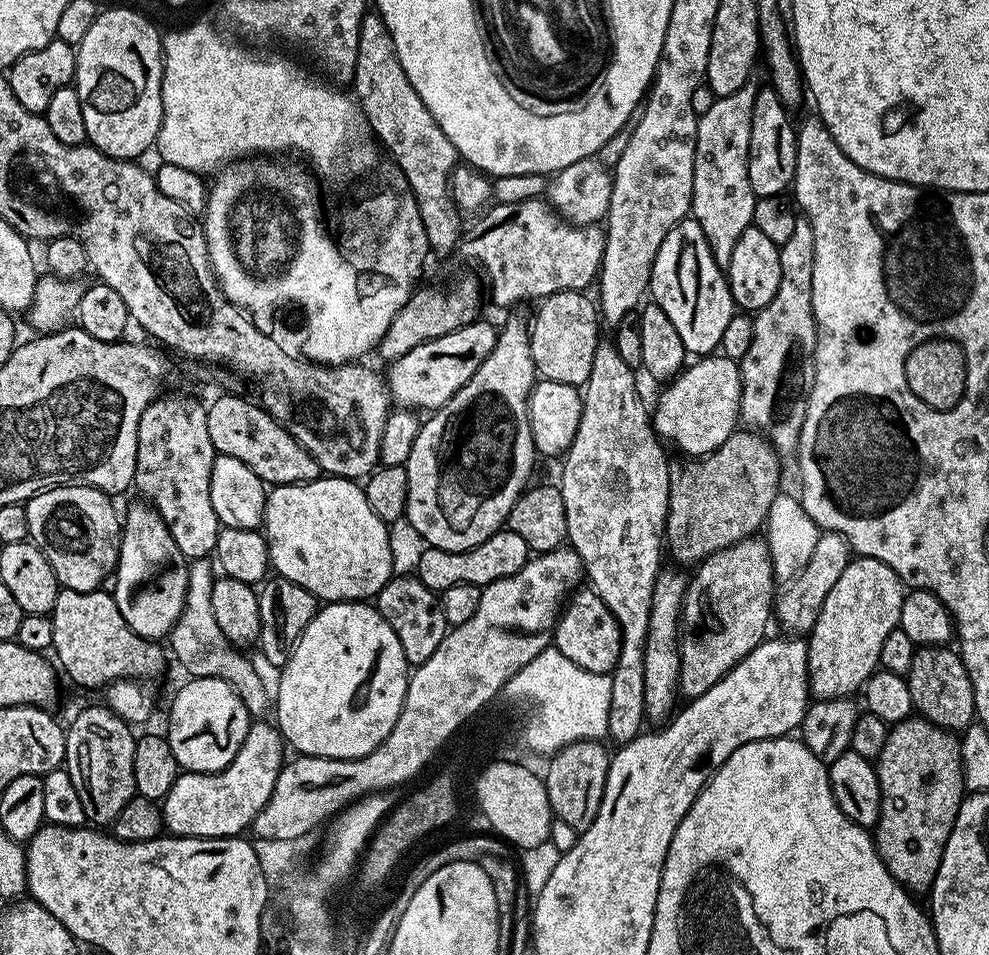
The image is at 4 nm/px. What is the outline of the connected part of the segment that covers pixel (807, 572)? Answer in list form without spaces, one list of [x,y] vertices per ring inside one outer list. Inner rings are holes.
[[[824,532],[820,537],[818,546],[814,546],[814,554],[810,562],[798,573],[793,580],[787,581],[783,585],[782,591],[774,600],[774,616],[780,619],[781,629],[792,634],[807,634],[811,632],[818,614],[822,610],[822,602],[830,594],[834,582],[838,582],[838,577],[842,575],[842,570],[846,570],[850,559],[850,549],[848,543],[836,532]]]

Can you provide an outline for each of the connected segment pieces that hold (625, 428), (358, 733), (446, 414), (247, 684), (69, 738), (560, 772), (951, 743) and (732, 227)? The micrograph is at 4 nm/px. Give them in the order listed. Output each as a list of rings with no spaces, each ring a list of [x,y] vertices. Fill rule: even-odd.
[[[602,342],[596,347],[594,366],[590,366],[590,378],[582,388],[582,418],[578,422],[578,434],[574,434],[574,442],[563,457],[564,469],[560,472],[560,480],[558,479],[562,502],[566,502],[567,543],[580,556],[583,575],[590,588],[606,604],[620,627],[621,653],[610,673],[609,728],[606,735],[616,746],[629,744],[640,735],[646,724],[648,707],[644,647],[650,624],[654,582],[662,571],[660,552],[662,556],[670,494],[670,459],[664,453],[665,445],[653,428],[649,405],[644,405],[644,400],[640,397],[636,375],[622,359],[622,354],[618,354],[615,343]]]
[[[328,602],[317,611],[316,617],[302,630],[302,638],[294,646],[290,658],[284,667],[279,669],[280,685],[274,688],[274,723],[280,729],[280,735],[284,737],[287,747],[295,750],[301,756],[325,756],[326,758],[358,758],[370,754],[394,730],[398,722],[398,714],[404,705],[406,690],[408,689],[408,677],[410,665],[406,654],[402,654],[402,642],[398,642],[398,634],[390,630],[390,622],[382,618],[382,614],[368,602]]]
[[[508,320],[504,324],[504,328],[502,324],[496,337],[494,350],[490,350],[486,362],[482,362],[482,366],[478,366],[478,370],[474,370],[474,378],[470,378],[470,382],[466,382],[466,386],[462,386],[462,390],[458,390],[458,394],[454,394],[454,398],[450,398],[440,408],[435,409],[429,415],[432,417],[428,421],[425,419],[420,425],[420,433],[414,439],[408,460],[403,464],[406,470],[406,482],[408,483],[406,486],[406,510],[404,515],[406,524],[409,524],[425,540],[423,543],[427,547],[450,550],[451,552],[465,552],[482,542],[486,542],[486,538],[490,538],[505,527],[514,502],[529,487],[530,481],[528,479],[532,476],[532,467],[535,466],[536,460],[538,461],[538,453],[534,446],[534,438],[530,430],[530,418],[528,417],[528,399],[532,393],[532,387],[534,387],[538,379],[534,358],[530,354],[529,331],[529,325],[525,321],[523,324],[520,320]]]
[[[207,559],[193,560],[188,564],[188,589],[182,614],[176,619],[170,633],[172,652],[176,655],[177,662],[189,672],[189,677],[207,674],[225,680],[236,691],[238,698],[242,698],[253,717],[267,717],[270,712],[270,688],[264,685],[259,670],[242,653],[235,652],[240,650],[233,647],[230,640],[228,645],[228,640],[224,637],[225,629],[220,620],[214,618],[214,606],[210,606],[213,579],[214,568]]]
[[[106,706],[100,708],[84,708],[69,723],[66,728],[66,754],[64,764],[67,767],[70,778],[74,782],[74,790],[78,790],[78,799],[82,802],[82,810],[86,810],[86,821],[96,826],[108,826],[122,806],[130,802],[130,798],[136,795],[136,783],[134,782],[134,750],[137,737],[132,736],[133,729],[120,716],[116,716]]]
[[[584,740],[565,746],[547,761],[548,773],[542,776],[553,817],[562,819],[578,833],[588,829],[598,814],[598,806],[602,806],[610,763],[609,749],[602,745],[600,740]]]
[[[911,716],[889,729],[886,746],[876,759],[880,788],[880,820],[874,829],[876,849],[886,870],[912,894],[927,893],[931,889],[958,806],[966,794],[960,742],[953,736],[949,729],[940,728],[923,717]]]
[[[743,84],[734,94],[716,97],[716,101],[696,122],[694,150],[694,186],[692,187],[691,219],[700,223],[706,242],[714,254],[714,262],[727,269],[734,245],[752,223],[758,197],[752,193],[748,177],[750,154],[750,118],[754,114],[757,85]]]

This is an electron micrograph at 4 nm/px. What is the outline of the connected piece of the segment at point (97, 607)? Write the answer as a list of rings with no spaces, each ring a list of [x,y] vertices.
[[[65,588],[58,594],[50,615],[54,626],[51,651],[56,652],[58,664],[60,659],[62,672],[64,667],[65,674],[84,688],[100,690],[113,680],[148,682],[164,668],[161,645],[134,634],[126,626],[126,618],[122,618],[111,591],[79,592]]]

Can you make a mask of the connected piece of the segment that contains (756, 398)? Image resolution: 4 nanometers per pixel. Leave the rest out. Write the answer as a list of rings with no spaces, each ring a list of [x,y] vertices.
[[[798,218],[794,222],[794,234],[790,234],[786,243],[779,245],[780,265],[782,266],[782,278],[778,278],[778,294],[766,302],[766,306],[752,316],[752,337],[750,338],[750,350],[740,359],[739,367],[741,374],[741,404],[740,420],[745,429],[759,432],[765,440],[772,443],[777,453],[795,453],[798,446],[798,438],[802,434],[802,422],[806,422],[806,406],[810,402],[810,390],[814,386],[814,370],[816,369],[816,323],[814,322],[814,310],[812,309],[812,283],[814,282],[814,230],[810,230],[810,222]]]

